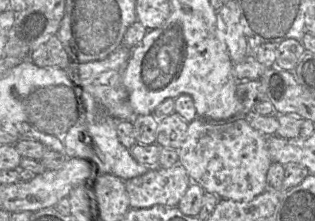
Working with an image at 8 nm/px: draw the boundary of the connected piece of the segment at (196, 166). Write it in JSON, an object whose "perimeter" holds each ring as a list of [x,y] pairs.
{"perimeter":[[[198,117],[188,123],[186,138],[177,150],[179,164],[186,169],[192,182],[205,191],[220,199],[248,202],[269,188],[267,172],[273,160],[266,138],[241,117],[225,120]]]}

